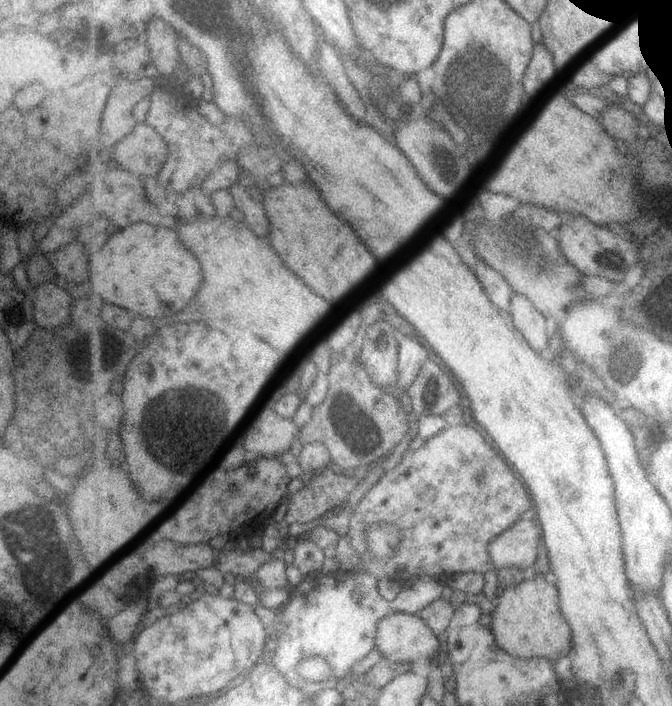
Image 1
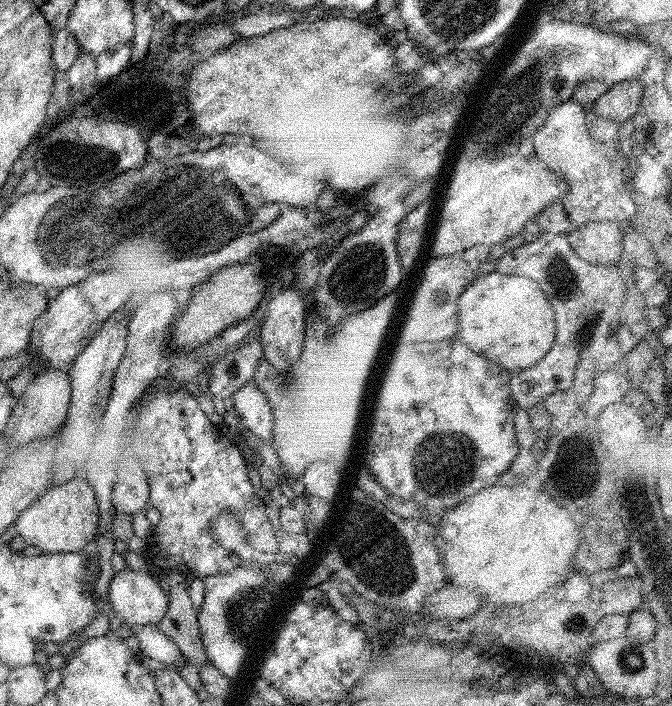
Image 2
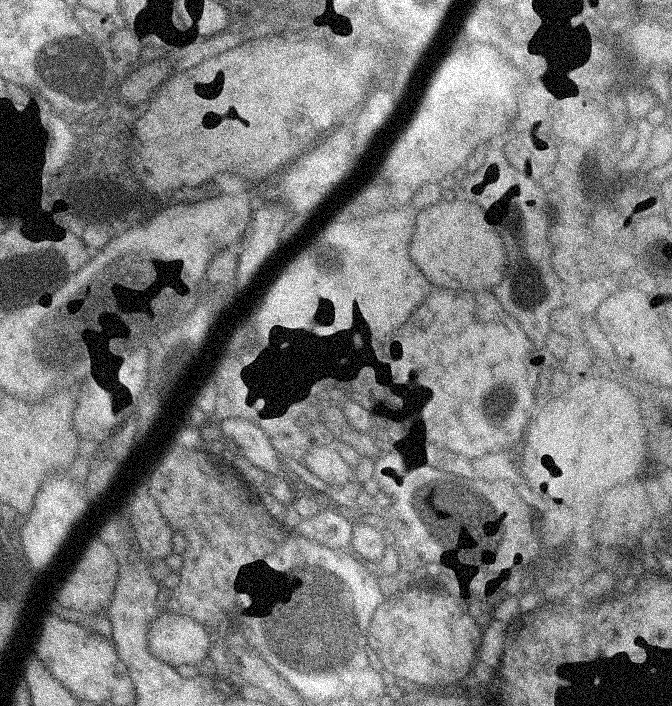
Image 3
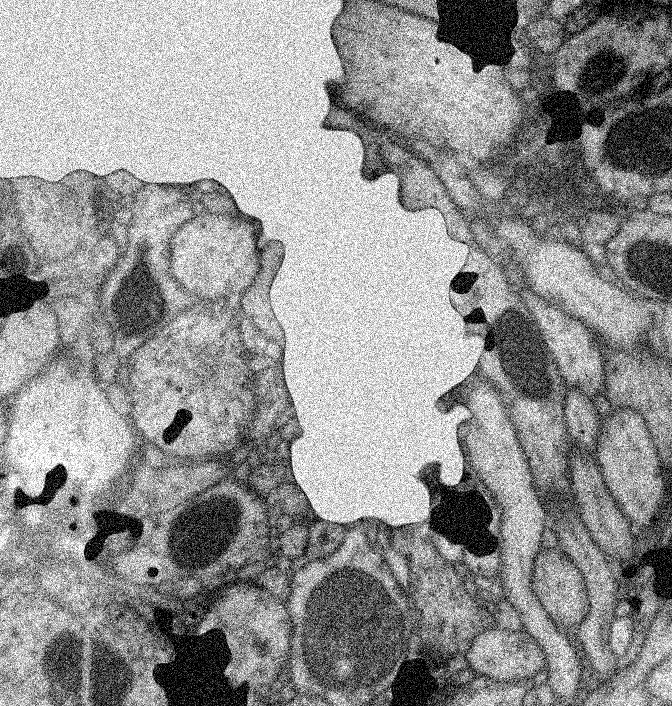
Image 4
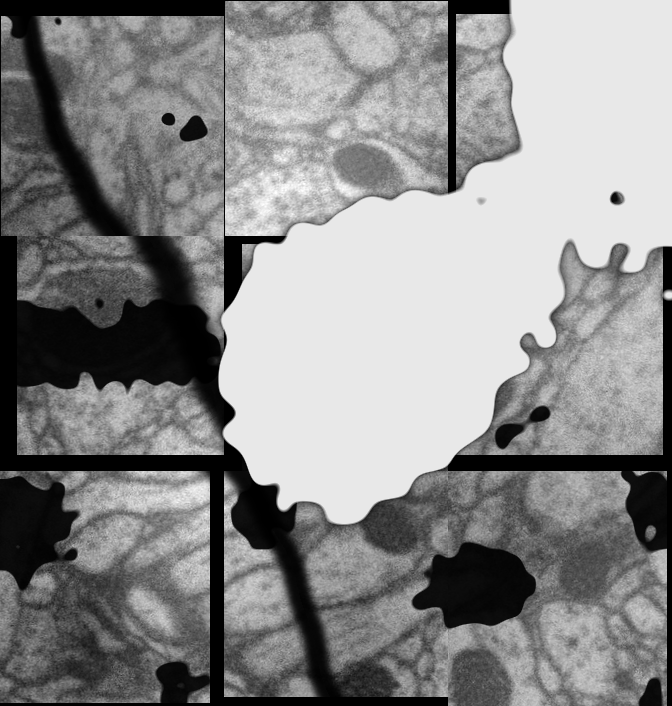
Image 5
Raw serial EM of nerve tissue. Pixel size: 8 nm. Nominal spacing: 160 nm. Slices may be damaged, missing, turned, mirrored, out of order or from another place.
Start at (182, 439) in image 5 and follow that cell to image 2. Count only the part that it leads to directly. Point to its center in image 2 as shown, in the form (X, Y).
(129, 494)

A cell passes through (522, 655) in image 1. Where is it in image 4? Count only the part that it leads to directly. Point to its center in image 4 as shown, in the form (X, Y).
(560, 584)

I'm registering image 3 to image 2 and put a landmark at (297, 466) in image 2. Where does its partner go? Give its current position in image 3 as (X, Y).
(298, 458)

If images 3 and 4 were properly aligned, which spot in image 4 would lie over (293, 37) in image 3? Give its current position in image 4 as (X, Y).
(400, 23)

